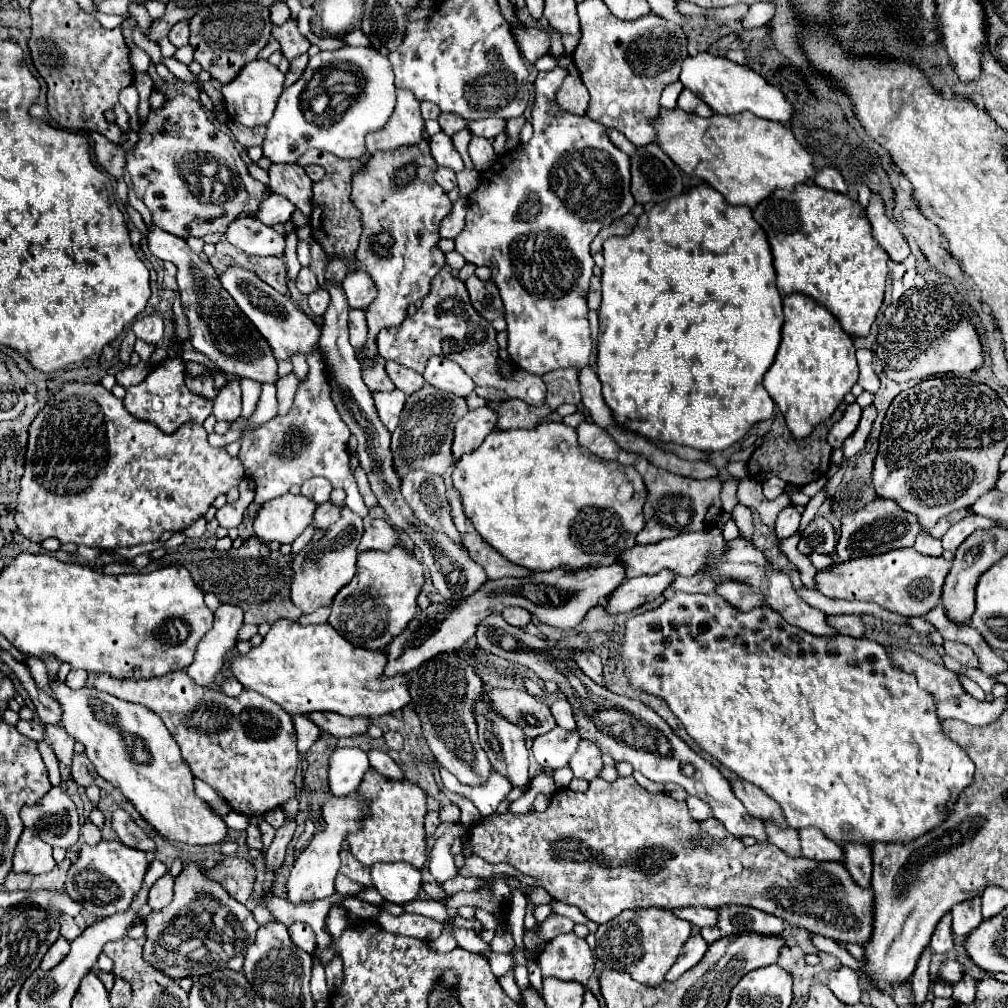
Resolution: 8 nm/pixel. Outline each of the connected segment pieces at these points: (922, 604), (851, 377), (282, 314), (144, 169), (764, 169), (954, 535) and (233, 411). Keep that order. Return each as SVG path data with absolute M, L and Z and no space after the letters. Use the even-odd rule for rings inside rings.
M894 549L882 555L852 559L834 565L828 571L820 571L816 575L818 591L832 599L848 599L848 601L874 601L886 611L904 615L904 617L920 617L932 611L942 593L942 583L952 567L952 561L940 557L928 557L918 553L916 549Z
M806 295L784 297L784 317L782 341L772 367L764 375L764 389L782 411L794 439L800 439L818 423L830 419L858 381L856 347L836 317Z
M230 265L224 273L220 273L220 283L232 295L232 299L238 303L238 307L244 311L244 315L266 337L266 341L274 349L274 355L278 361L290 359L292 353L296 353L296 351L310 353L318 345L320 329L314 325L314 321L306 313L302 313L290 301L288 295L282 295L282 293L274 291L270 285L262 283L262 279L258 279L258 275L254 275L254 271Z
M178 95L166 101L164 107L150 111L148 121L142 125L138 137L140 141L136 143L134 153L126 157L126 169L138 199L142 199L152 213L152 223L172 235L182 239L206 237L210 233L226 235L228 223L238 219L242 213L256 219L262 199L272 195L268 185L256 181L248 173L248 167L234 147L230 135L208 119L208 113L196 99ZM204 153L214 157L214 185L202 187L204 191L194 193L194 169L198 169L198 157ZM220 163L228 165L238 179L240 187L236 187L236 195L232 197L224 195L226 187L216 179Z
M680 107L662 109L658 123L658 145L688 175L696 175L724 195L730 205L756 207L776 189L794 191L794 185L814 181L812 155L794 139L788 125L766 121L750 111L738 115L712 115L708 119L686 113Z
M970 513L968 517L964 517L962 521L958 521L956 525L952 525L946 531L946 535L942 537L942 545L948 551L956 551L962 545L962 541L968 539L974 531L978 531L978 529L992 529L996 525L998 523L994 523L994 519L986 519L986 517L980 517L980 515Z
M230 377L226 385L214 397L214 417L218 421L238 419L240 409L242 409L242 391L238 383L240 383L240 377Z

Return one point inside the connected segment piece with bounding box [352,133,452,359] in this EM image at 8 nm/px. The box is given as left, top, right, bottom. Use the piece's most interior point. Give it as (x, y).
(402, 206)

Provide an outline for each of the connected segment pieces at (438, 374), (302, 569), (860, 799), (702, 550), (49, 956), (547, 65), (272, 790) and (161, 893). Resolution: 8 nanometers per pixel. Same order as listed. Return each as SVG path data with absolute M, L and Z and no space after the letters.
M434 357L428 361L424 379L436 389L442 389L460 397L468 397L474 389L472 379L454 361L442 359L442 357Z
M348 507L342 509L342 517L330 525L320 541L314 541L306 545L300 553L292 555L292 589L290 599L302 613L314 613L320 607L330 607L336 593L352 581L356 575L356 557L358 557L358 545L362 539L362 519L354 515Z
M674 593L674 597L664 601L658 609L646 611L626 621L622 653L630 683L638 689L662 697L670 705L672 713L682 721L688 735L706 753L716 757L738 777L754 783L770 799L774 799L782 807L782 813L790 827L818 827L830 841L838 845L872 845L876 841L908 843L912 839L918 839L920 835L932 831L934 827L940 827L948 819L954 803L958 803L958 795L974 781L974 763L970 761L966 751L942 731L942 723L936 715L936 699L928 691L922 691L918 687L914 675L902 671L900 667L894 667L890 663L890 657L886 655L886 649L876 641L868 641L864 637L854 639L850 635L810 635L794 625L788 625L776 611L768 607L756 607L750 613L740 613L716 593Z
M714 527L710 531L682 533L674 539L664 539L664 541L658 541L658 543L652 543L652 545L630 547L618 557L618 563L622 563L622 567L626 567L626 577L656 575L662 569L674 571L674 575L678 575L678 577L692 577L706 567L708 557L712 557L712 555L720 557L724 553L724 549L726 549L726 541L722 537L722 531L718 531Z
M58 937L58 941L50 947L50 951L46 951L46 955L42 957L40 969L42 971L50 971L52 967L56 967L56 963L60 963L70 951L70 943L64 937Z
M544 55L544 57L540 57L540 59L534 63L534 67L536 67L538 71L552 71L552 69L558 67L558 59L556 59L554 55Z
M174 671L154 679L112 679L112 675L96 675L94 687L118 699L150 707L150 711L154 711L164 721L166 729L180 745L182 757L188 761L194 777L202 779L220 797L224 797L232 811L246 817L260 817L266 811L280 807L296 793L294 777L298 769L298 749L294 743L292 717L274 701L264 699L256 691L244 689L240 697L228 697L222 691L214 691L210 687L198 687L194 679L186 675L186 671Z
M166 873L164 877L160 877L160 879L150 887L150 897L146 899L146 905L148 905L152 911L164 909L164 907L172 901L172 885L174 885L174 879L170 877L170 873Z

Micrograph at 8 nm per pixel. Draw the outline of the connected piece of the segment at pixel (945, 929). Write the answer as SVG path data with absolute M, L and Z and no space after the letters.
M946 913L938 927L934 929L934 935L932 935L932 941L930 941L930 947L934 949L934 953L948 953L954 945L954 935L952 935L952 915Z

